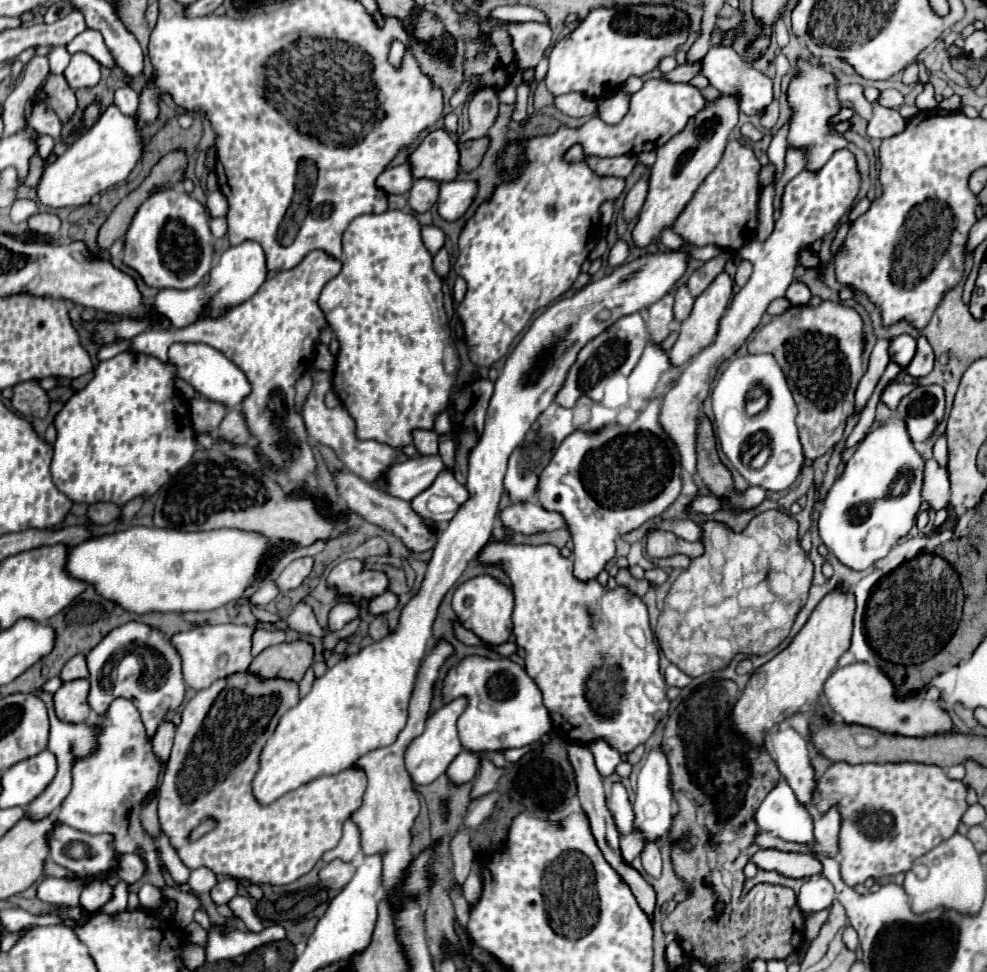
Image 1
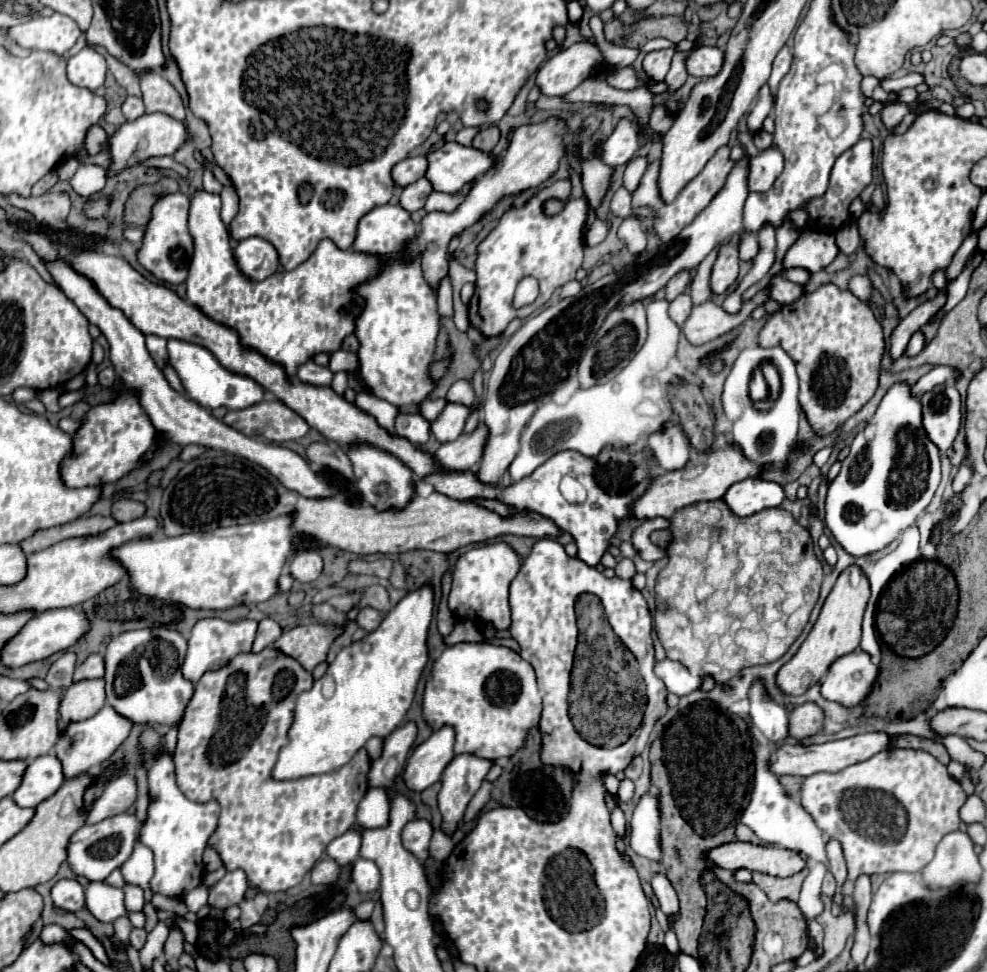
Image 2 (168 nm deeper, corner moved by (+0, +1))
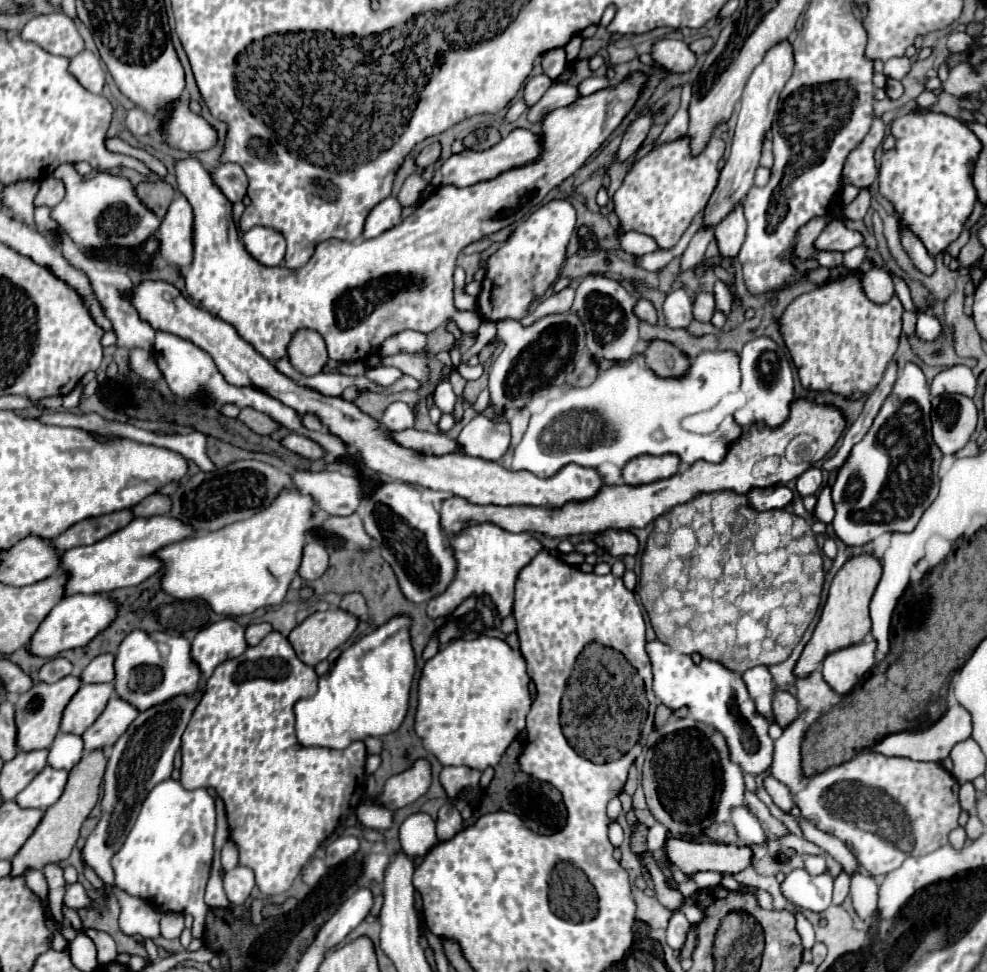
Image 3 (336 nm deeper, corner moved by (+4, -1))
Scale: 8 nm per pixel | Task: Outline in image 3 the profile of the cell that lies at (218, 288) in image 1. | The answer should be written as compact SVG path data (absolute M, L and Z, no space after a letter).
M254 227L242 235L242 241L250 255L258 259L262 265L274 267L280 265L286 253L284 235L270 227Z

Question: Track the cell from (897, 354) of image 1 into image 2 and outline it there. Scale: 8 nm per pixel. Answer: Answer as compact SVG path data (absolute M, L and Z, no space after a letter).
M918 331L918 333L914 333L912 339L910 339L910 343L908 343L908 347L906 347L906 355L908 355L908 357L914 357L914 355L918 355L918 353L922 351L922 347L924 347L924 335Z

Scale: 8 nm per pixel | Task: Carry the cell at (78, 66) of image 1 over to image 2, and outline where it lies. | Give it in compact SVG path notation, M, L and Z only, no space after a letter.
M84 47L80 53L68 59L66 71L68 71L68 79L72 85L96 91L98 87L104 85L106 61L92 47Z

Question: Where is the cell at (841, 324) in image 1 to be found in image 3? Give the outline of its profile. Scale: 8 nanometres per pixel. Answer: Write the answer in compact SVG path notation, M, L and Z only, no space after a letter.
M852 271L844 277L830 279L824 285L816 287L814 291L796 297L788 305L784 315L780 317L786 347L792 355L794 365L798 367L802 387L806 387L806 389L812 389L812 391L830 389L838 395L846 395L846 397L854 397L854 399L862 397L878 385L878 381L882 379L882 375L886 371L886 365L894 359L894 353L898 349L898 341L902 335L904 307L896 295L888 303L882 303L882 305L870 301L866 297L866 293L862 291L860 275L856 275L856 273L858 271Z

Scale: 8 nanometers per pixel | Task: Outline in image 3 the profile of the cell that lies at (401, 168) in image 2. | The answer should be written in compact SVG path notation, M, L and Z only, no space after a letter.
M432 143L432 145L424 147L424 149L420 151L420 155L416 157L418 167L420 167L420 169L426 169L426 167L428 167L432 161L436 161L436 159L440 157L440 151L442 151L440 143Z

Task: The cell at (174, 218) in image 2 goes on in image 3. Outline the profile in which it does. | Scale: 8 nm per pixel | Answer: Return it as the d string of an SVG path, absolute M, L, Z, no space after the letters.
M184 195L176 197L160 225L160 255L176 267L188 267L194 251L194 213Z

